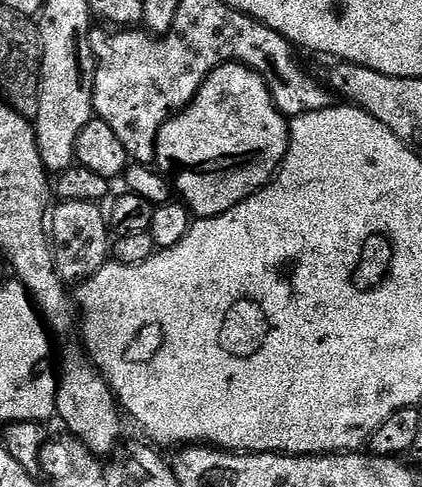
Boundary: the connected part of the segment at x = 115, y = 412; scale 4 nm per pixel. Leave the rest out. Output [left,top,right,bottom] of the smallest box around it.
[56,350,123,458]

